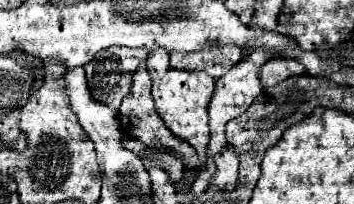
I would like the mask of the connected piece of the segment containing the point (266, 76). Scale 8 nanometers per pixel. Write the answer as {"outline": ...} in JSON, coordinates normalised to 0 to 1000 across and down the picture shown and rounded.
{"outline":[[[768,289],[746,309],[734,348],[734,397],[746,426],[774,426],[825,368],[870,368],[870,348],[836,289]]]}

